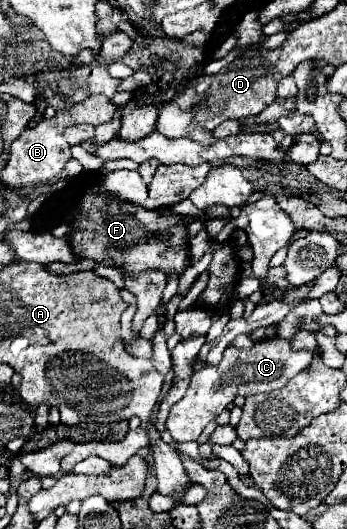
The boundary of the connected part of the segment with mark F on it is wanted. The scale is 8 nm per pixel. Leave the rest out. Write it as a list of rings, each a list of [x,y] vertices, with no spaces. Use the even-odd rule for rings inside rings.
[[[92,185],[84,197],[78,203],[76,215],[68,217],[66,225],[70,227],[70,233],[66,235],[66,239],[72,243],[72,253],[78,255],[78,259],[88,259],[94,263],[102,263],[108,267],[116,267],[120,269],[122,277],[138,277],[140,273],[146,271],[162,271],[166,275],[170,275],[172,271],[182,275],[190,265],[190,245],[182,245],[178,241],[188,241],[186,239],[186,225],[184,225],[184,233],[182,233],[182,225],[174,223],[174,221],[186,221],[184,215],[174,213],[170,207],[164,209],[140,209],[138,205],[128,205],[128,201],[112,201],[112,197],[104,197],[104,193],[100,195],[100,185]]]

